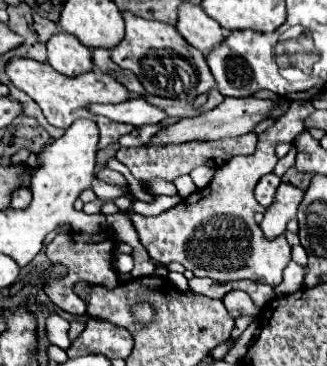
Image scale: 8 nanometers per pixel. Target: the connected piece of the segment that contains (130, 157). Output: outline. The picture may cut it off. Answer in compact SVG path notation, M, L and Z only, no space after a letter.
M249 132L249 134L243 134L241 138L193 140L193 142L183 142L183 144L149 144L149 146L141 146L141 148L119 148L115 156L131 170L131 174L139 182L149 182L153 178L173 182L177 176L189 174L195 166L207 164L207 166L219 168L237 154L253 154L257 148L257 140L259 140L259 136L255 132Z

